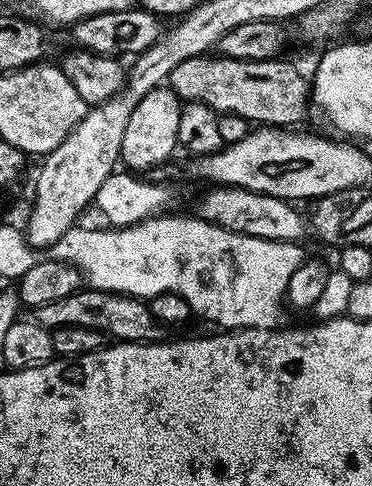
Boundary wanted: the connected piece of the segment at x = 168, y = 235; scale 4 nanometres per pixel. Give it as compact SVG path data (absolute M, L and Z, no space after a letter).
M162 214L154 216L152 220L145 220L141 224L132 224L130 228L114 228L112 226L100 226L101 228L81 228L82 226L74 226L67 230L67 234L63 234L63 238L59 238L59 242L55 242L51 247L52 259L61 260L64 264L69 264L73 268L78 268L81 271L82 277L87 278L87 284L90 288L98 288L104 292L121 292L125 296L135 296L138 298L148 298L155 294L167 294L168 292L178 292L183 298L187 298L187 306L189 307L190 313L194 317L202 316L205 320L210 320L213 324L218 324L218 329L221 330L236 330L238 328L272 328L276 329L278 325L282 323L281 320L281 304L283 308L283 301L285 300L285 291L287 286L291 282L291 274L295 274L295 270L299 270L299 266L303 262L303 255L301 256L302 245L297 242L283 242L282 240L268 240L267 238L251 238L250 236L244 236L241 232L232 232L230 228L220 228L214 224L209 224L205 220L198 220L196 215L189 214L189 216L173 216L174 214Z

